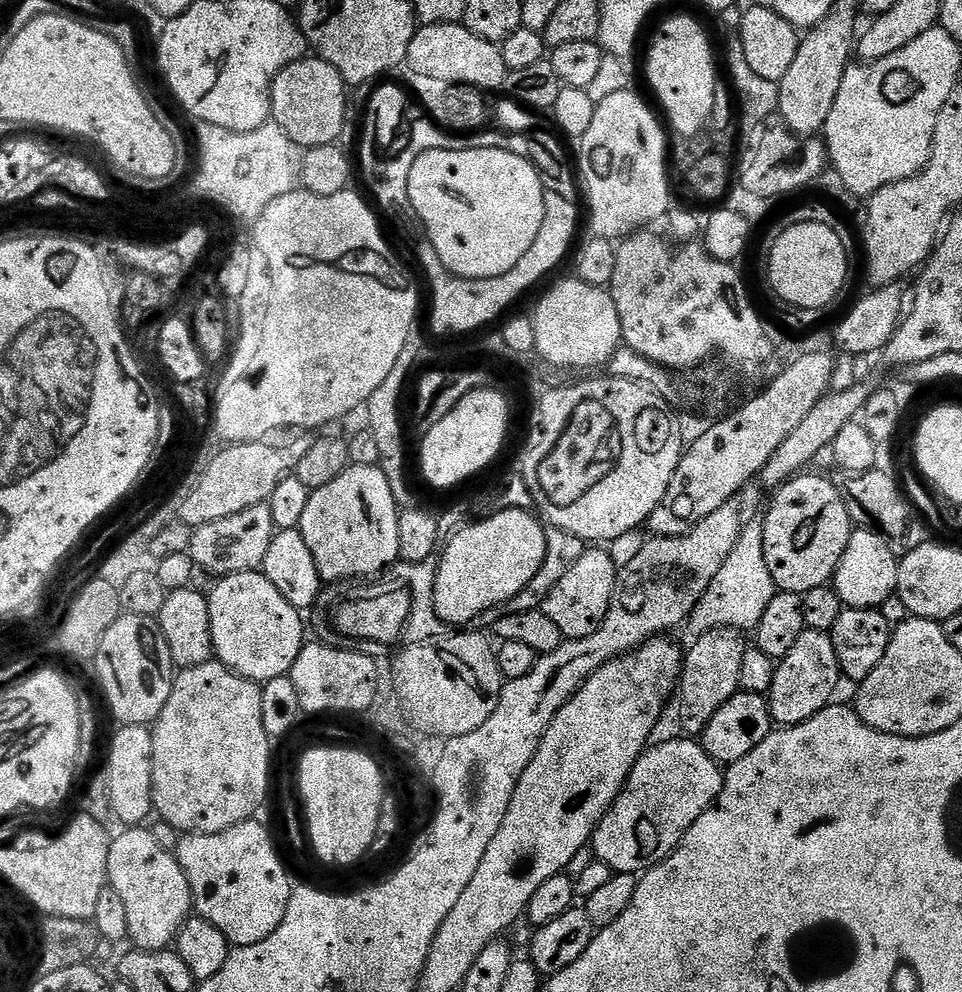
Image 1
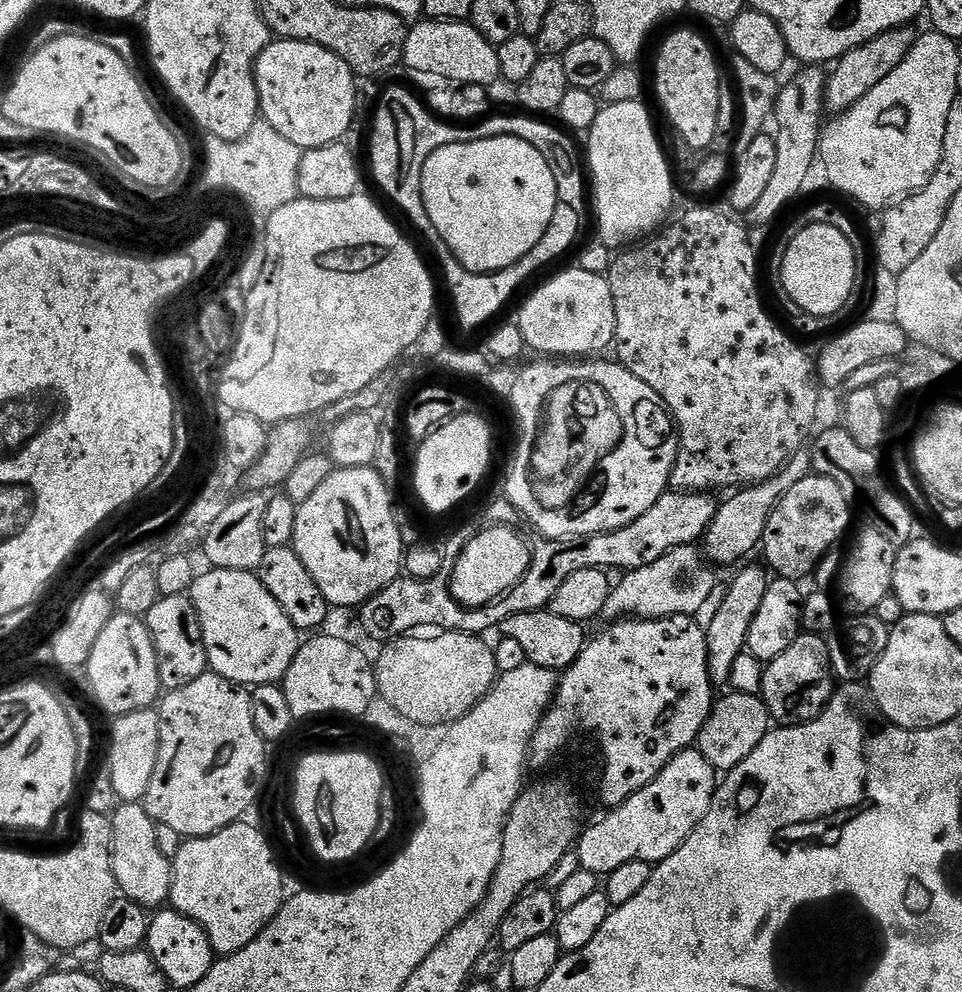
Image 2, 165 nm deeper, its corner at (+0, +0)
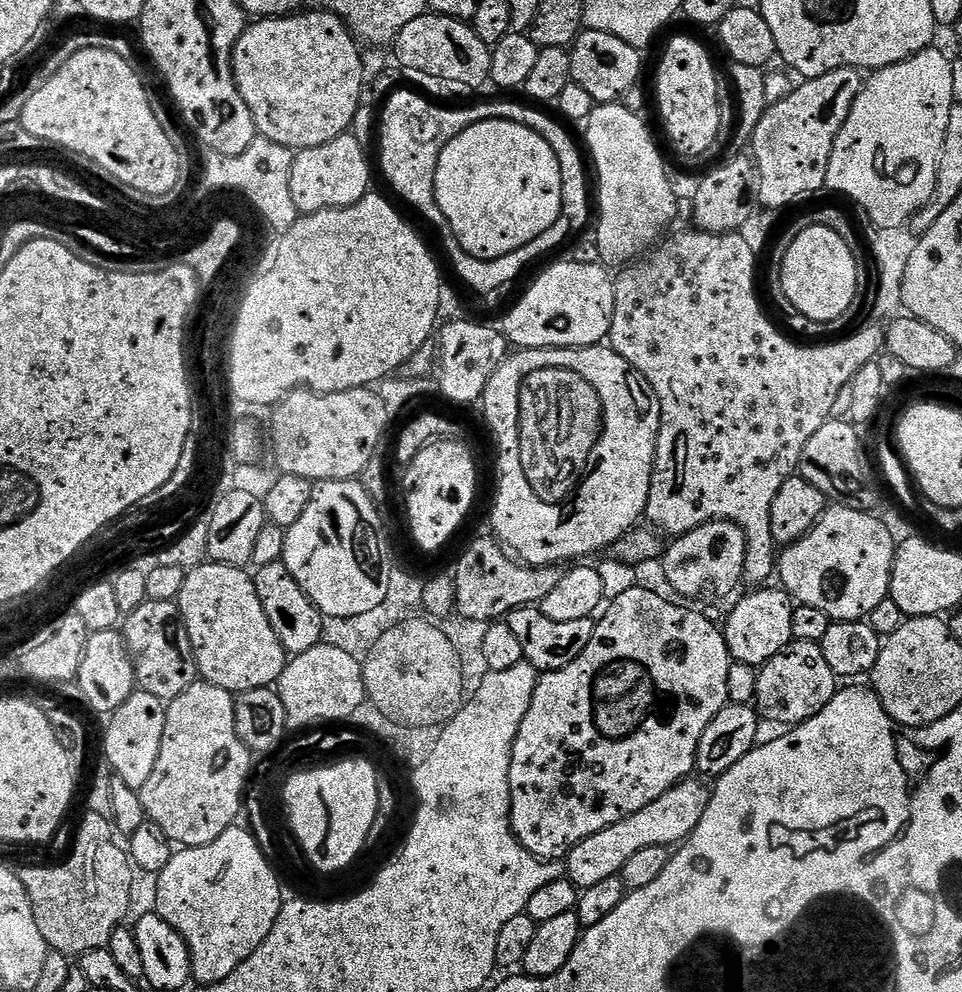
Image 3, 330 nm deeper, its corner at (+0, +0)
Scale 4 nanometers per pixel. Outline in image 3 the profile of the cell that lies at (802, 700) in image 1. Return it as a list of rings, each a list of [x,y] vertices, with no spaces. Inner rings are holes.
[[[798,640],[783,648],[759,669],[754,707],[767,723],[769,720],[772,724],[799,726],[822,711],[834,698],[836,691],[838,677],[826,663],[820,645]]]

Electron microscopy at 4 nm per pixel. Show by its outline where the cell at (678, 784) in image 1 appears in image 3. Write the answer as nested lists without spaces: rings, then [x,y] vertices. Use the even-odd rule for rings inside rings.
[[[696,778],[681,780],[679,784],[662,794],[650,806],[638,810],[638,814],[630,814],[622,822],[586,838],[578,846],[574,846],[566,857],[566,876],[583,890],[606,878],[615,876],[626,866],[626,861],[638,850],[646,850],[646,846],[679,846],[692,835],[692,832],[702,822],[702,814],[706,814],[706,806],[710,795],[709,789],[699,784]]]

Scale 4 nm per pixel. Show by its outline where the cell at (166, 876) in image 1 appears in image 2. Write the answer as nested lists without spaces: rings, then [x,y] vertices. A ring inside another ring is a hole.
[[[119,803],[111,815],[111,866],[117,889],[121,895],[146,910],[154,910],[167,903],[172,890],[171,861],[158,850],[154,835],[155,821],[149,817],[143,803]]]

